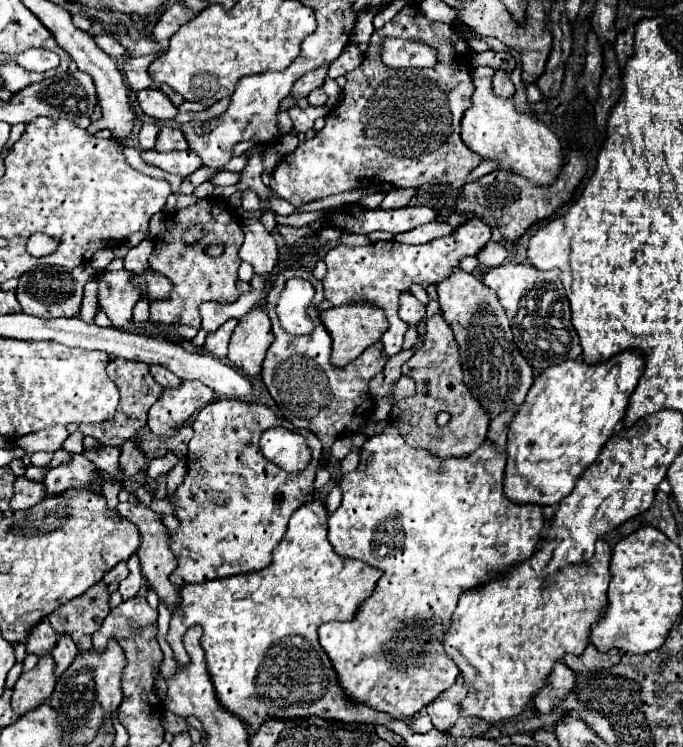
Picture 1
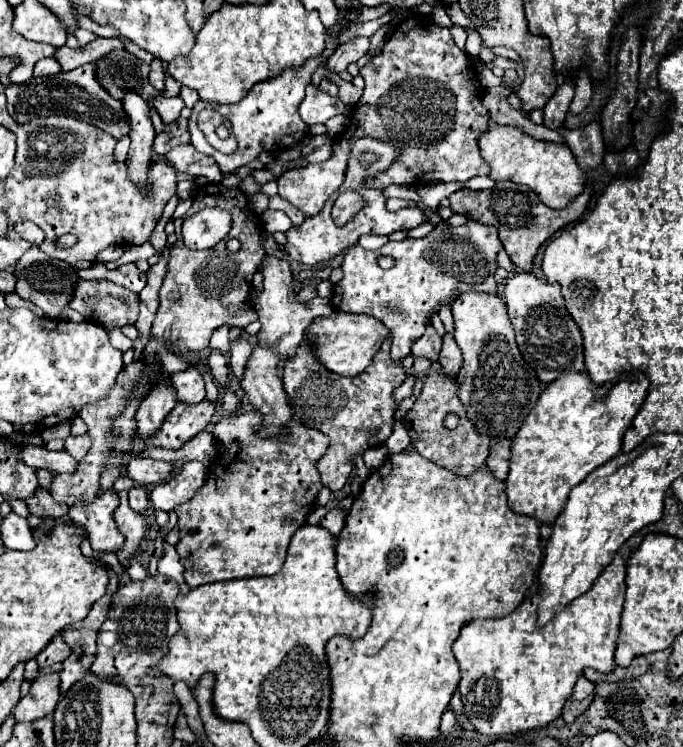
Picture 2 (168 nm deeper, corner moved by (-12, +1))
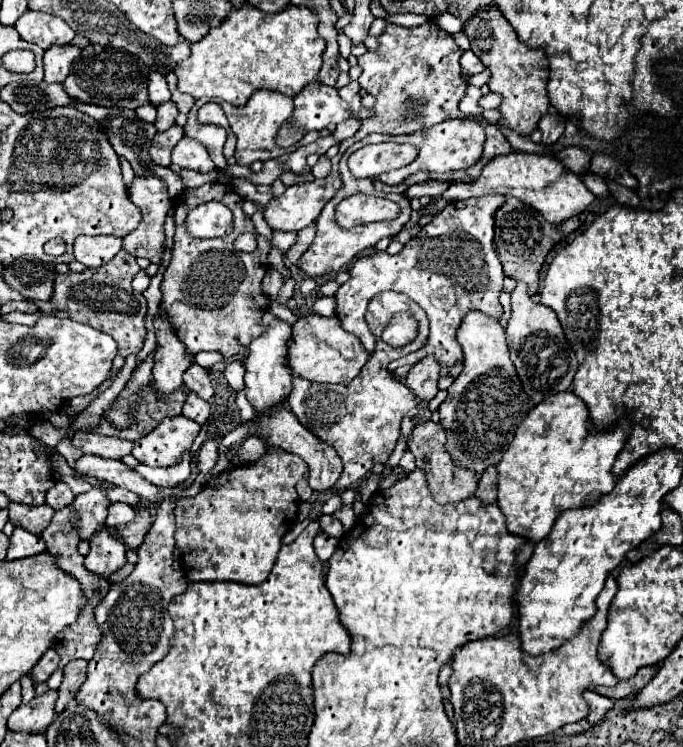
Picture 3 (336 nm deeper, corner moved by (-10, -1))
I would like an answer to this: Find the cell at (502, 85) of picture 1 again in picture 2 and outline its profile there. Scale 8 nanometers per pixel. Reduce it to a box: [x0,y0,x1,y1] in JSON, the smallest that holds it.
[482,86,564,142]

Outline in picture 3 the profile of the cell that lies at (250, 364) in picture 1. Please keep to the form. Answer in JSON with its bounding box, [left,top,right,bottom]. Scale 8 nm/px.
[220,406,342,492]

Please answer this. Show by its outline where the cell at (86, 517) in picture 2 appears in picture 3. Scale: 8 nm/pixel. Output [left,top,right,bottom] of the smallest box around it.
[84,528,126,580]

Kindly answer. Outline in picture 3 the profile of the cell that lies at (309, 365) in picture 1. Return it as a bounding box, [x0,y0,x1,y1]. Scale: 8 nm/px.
[288,292,428,488]

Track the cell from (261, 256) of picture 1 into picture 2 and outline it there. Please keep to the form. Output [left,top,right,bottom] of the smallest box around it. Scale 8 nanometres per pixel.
[254,256,334,360]

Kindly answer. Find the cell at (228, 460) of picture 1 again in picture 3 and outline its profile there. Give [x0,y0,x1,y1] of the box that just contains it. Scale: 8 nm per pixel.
[174,450,308,586]

